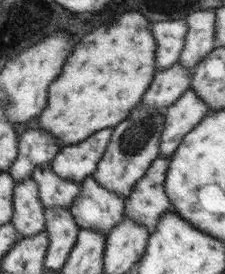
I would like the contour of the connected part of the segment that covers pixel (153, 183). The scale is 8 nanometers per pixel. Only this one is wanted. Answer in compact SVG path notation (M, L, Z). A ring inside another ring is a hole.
M159 156L146 176L138 182L125 200L125 215L146 226L152 233L157 221L171 207L165 190L166 172L171 156Z

